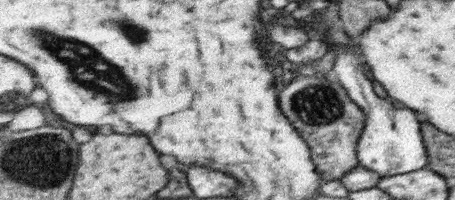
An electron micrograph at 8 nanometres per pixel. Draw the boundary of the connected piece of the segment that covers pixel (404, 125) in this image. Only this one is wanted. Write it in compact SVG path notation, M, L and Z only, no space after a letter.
M326 39L327 45L330 49L337 49L337 57L333 63L333 71L337 74L340 84L346 89L348 96L364 111L366 120L364 121L365 127L362 131L361 137L358 141L357 155L361 166L378 173L380 177L389 177L392 175L411 173L418 169L423 169L428 164L428 157L426 150L424 149L424 141L422 140L421 133L421 119L422 117L412 109L395 108L390 99L385 99L377 96L371 85L371 81L365 76L363 57L358 56L354 49L351 49L353 43L349 45L343 45L334 43L333 41Z

